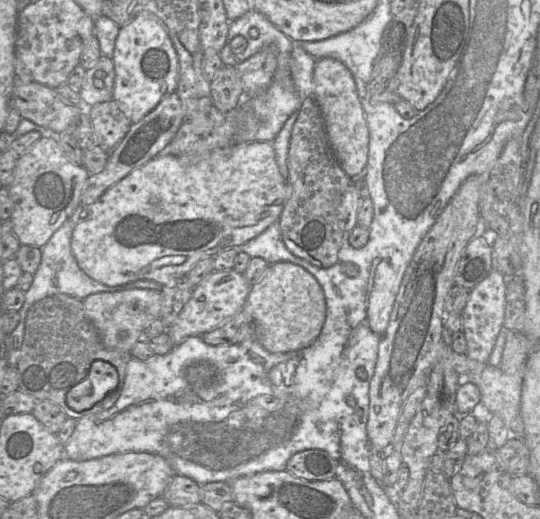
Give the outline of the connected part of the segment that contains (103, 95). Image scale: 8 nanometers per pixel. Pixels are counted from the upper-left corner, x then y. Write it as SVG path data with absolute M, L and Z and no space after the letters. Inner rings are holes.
M103 54L97 62L86 70L80 89L82 104L92 106L113 100L115 67L111 58Z

